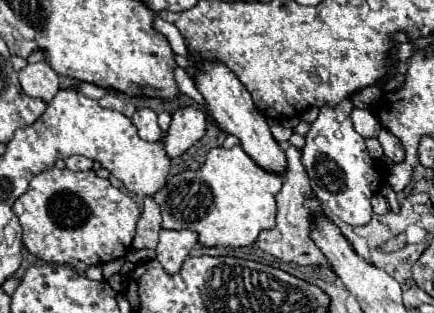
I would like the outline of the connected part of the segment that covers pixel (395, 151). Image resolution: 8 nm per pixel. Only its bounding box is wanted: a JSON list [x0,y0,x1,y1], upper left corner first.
[378,129,404,163]

